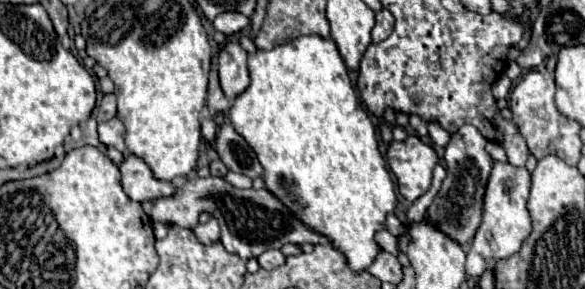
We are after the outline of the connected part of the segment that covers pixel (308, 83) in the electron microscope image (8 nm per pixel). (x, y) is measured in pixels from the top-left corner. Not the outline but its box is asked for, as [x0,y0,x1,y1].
[230,35,398,271]

